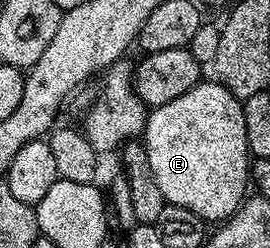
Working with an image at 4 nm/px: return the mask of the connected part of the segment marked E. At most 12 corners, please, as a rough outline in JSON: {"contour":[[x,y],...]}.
{"contour":[[216,81],[148,112],[166,203],[224,221],[247,198],[242,100]]}

